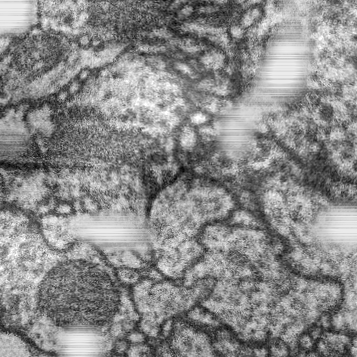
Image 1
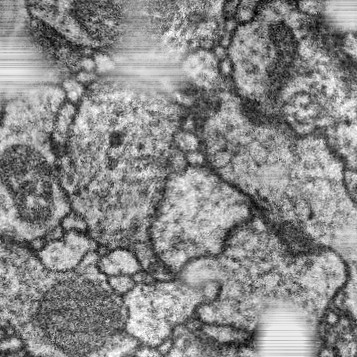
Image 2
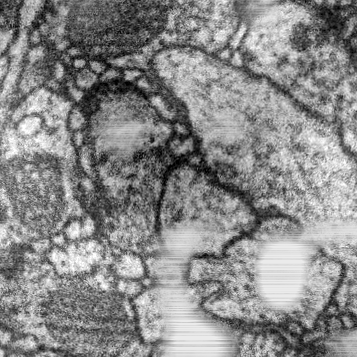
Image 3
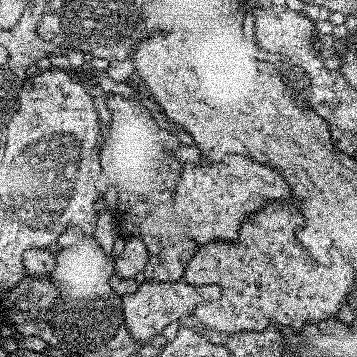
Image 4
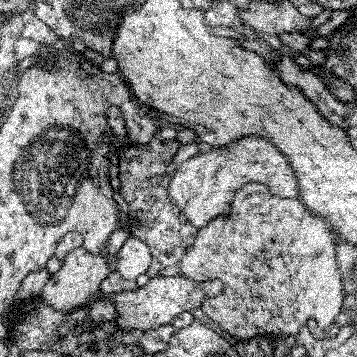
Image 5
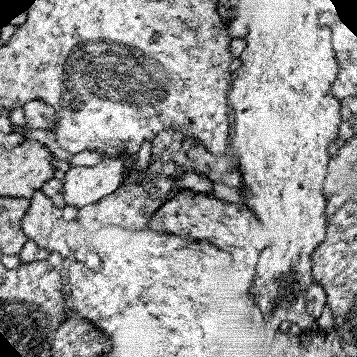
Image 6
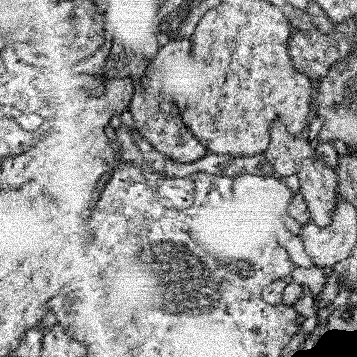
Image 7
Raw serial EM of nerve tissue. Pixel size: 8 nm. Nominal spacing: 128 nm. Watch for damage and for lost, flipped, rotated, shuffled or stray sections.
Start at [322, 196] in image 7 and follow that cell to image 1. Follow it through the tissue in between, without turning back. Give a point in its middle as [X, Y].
[157, 301]

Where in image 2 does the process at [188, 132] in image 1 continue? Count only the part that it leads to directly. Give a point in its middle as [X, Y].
[188, 142]

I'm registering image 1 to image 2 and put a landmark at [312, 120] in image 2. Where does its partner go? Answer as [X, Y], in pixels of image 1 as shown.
[324, 115]

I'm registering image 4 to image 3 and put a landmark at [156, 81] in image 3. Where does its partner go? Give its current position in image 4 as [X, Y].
[158, 82]

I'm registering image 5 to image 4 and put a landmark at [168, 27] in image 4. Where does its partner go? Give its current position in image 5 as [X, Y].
[153, 27]

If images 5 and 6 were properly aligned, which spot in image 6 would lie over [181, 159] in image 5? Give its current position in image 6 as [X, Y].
[201, 178]

